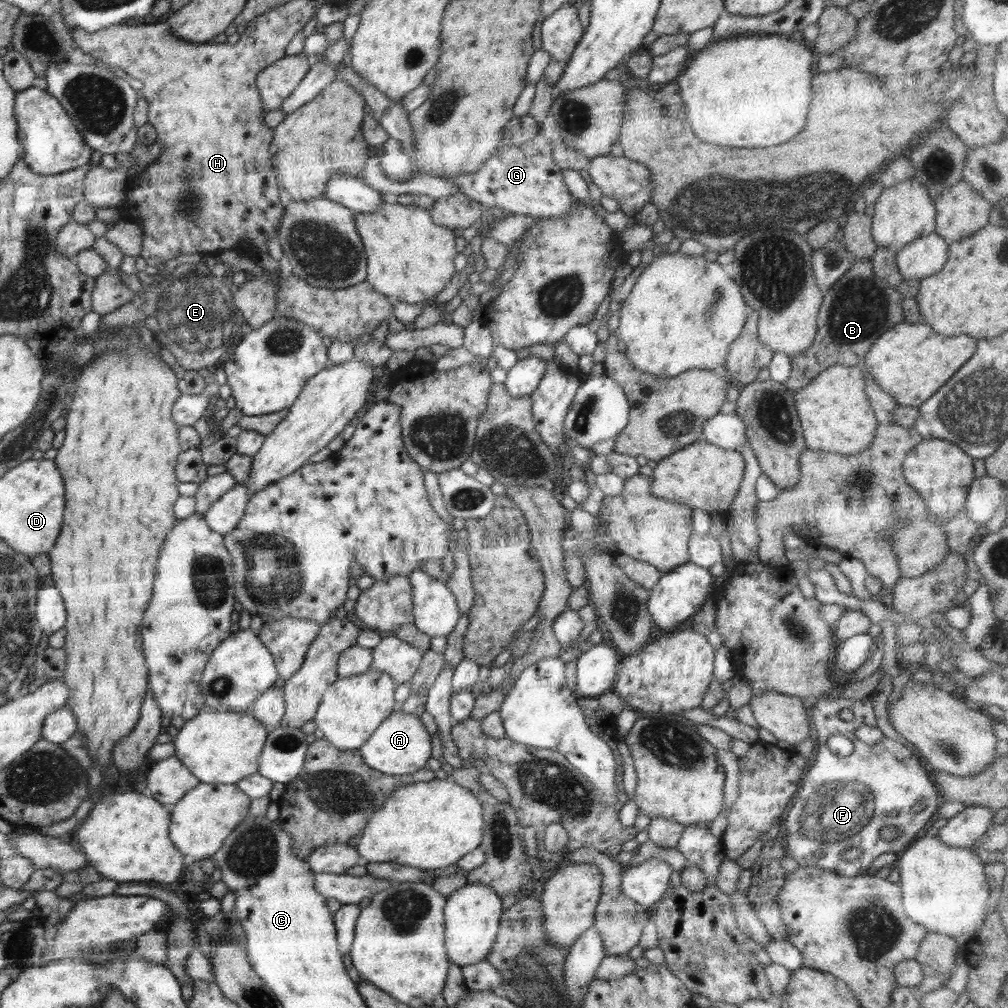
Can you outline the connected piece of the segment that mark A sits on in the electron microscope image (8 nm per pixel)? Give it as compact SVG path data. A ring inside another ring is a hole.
M398 709L382 721L382 724L370 735L370 738L359 748L363 761L384 774L406 774L420 771L427 765L431 753L431 734L422 724L418 715L402 712Z

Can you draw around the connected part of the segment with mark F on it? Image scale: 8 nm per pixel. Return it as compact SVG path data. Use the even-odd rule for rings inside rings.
M822 696L809 716L818 733L817 757L802 775L800 790L792 799L792 808L789 807L782 818L776 840L786 842L787 856L796 860L800 867L816 866L841 876L856 877L867 873L880 854L904 852L928 820L930 822L930 818L936 815L942 805L941 794L932 781L931 771L912 750L893 741L866 744L855 735L856 729L863 724L876 725L869 698L860 701ZM844 708L852 710L852 720L840 719L838 712ZM833 734L844 734L853 742L854 751L849 756L837 757L829 751L826 740ZM915 804L924 805L921 812L912 811ZM888 826L896 827L903 835L894 842L882 839L880 831ZM852 846L858 846L861 855L847 862L842 854Z

